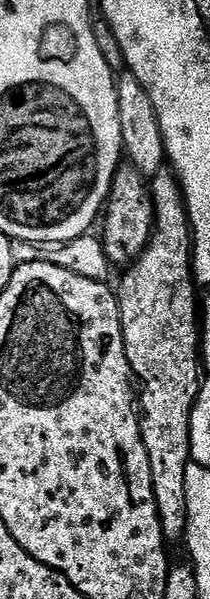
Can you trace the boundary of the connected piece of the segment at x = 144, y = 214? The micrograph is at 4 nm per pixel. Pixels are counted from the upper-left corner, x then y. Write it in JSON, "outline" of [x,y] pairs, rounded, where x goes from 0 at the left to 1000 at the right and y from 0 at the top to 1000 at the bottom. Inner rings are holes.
{"outline":[[[581,275],[538,295],[510,342],[490,351],[490,371],[495,364],[490,402],[519,436],[543,446],[610,446],[690,419],[729,391],[729,322],[710,319],[695,292],[657,287],[648,277]]]}

